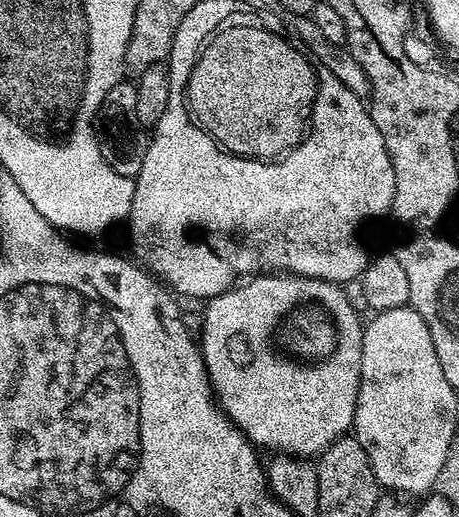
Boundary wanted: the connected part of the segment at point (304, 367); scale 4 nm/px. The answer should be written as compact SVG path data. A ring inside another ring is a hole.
M259 274L251 276L245 282L235 283L233 288L226 292L221 292L218 296L211 296L205 301L206 313L202 316L202 340L200 336L200 351L202 360L206 363L206 373L210 375L210 386L214 390L214 395L222 409L231 420L234 421L235 426L243 432L249 439L250 443L262 448L275 448L273 451L278 454L293 454L299 458L314 458L333 442L339 440L341 436L347 435L354 426L354 411L356 410L356 402L358 401L358 383L360 382L360 354L362 353L362 329L364 327L363 321L358 321L360 316L359 309L353 308L348 302L348 298L342 293L339 285L333 284L331 280L313 280L311 276L295 276L293 274Z

